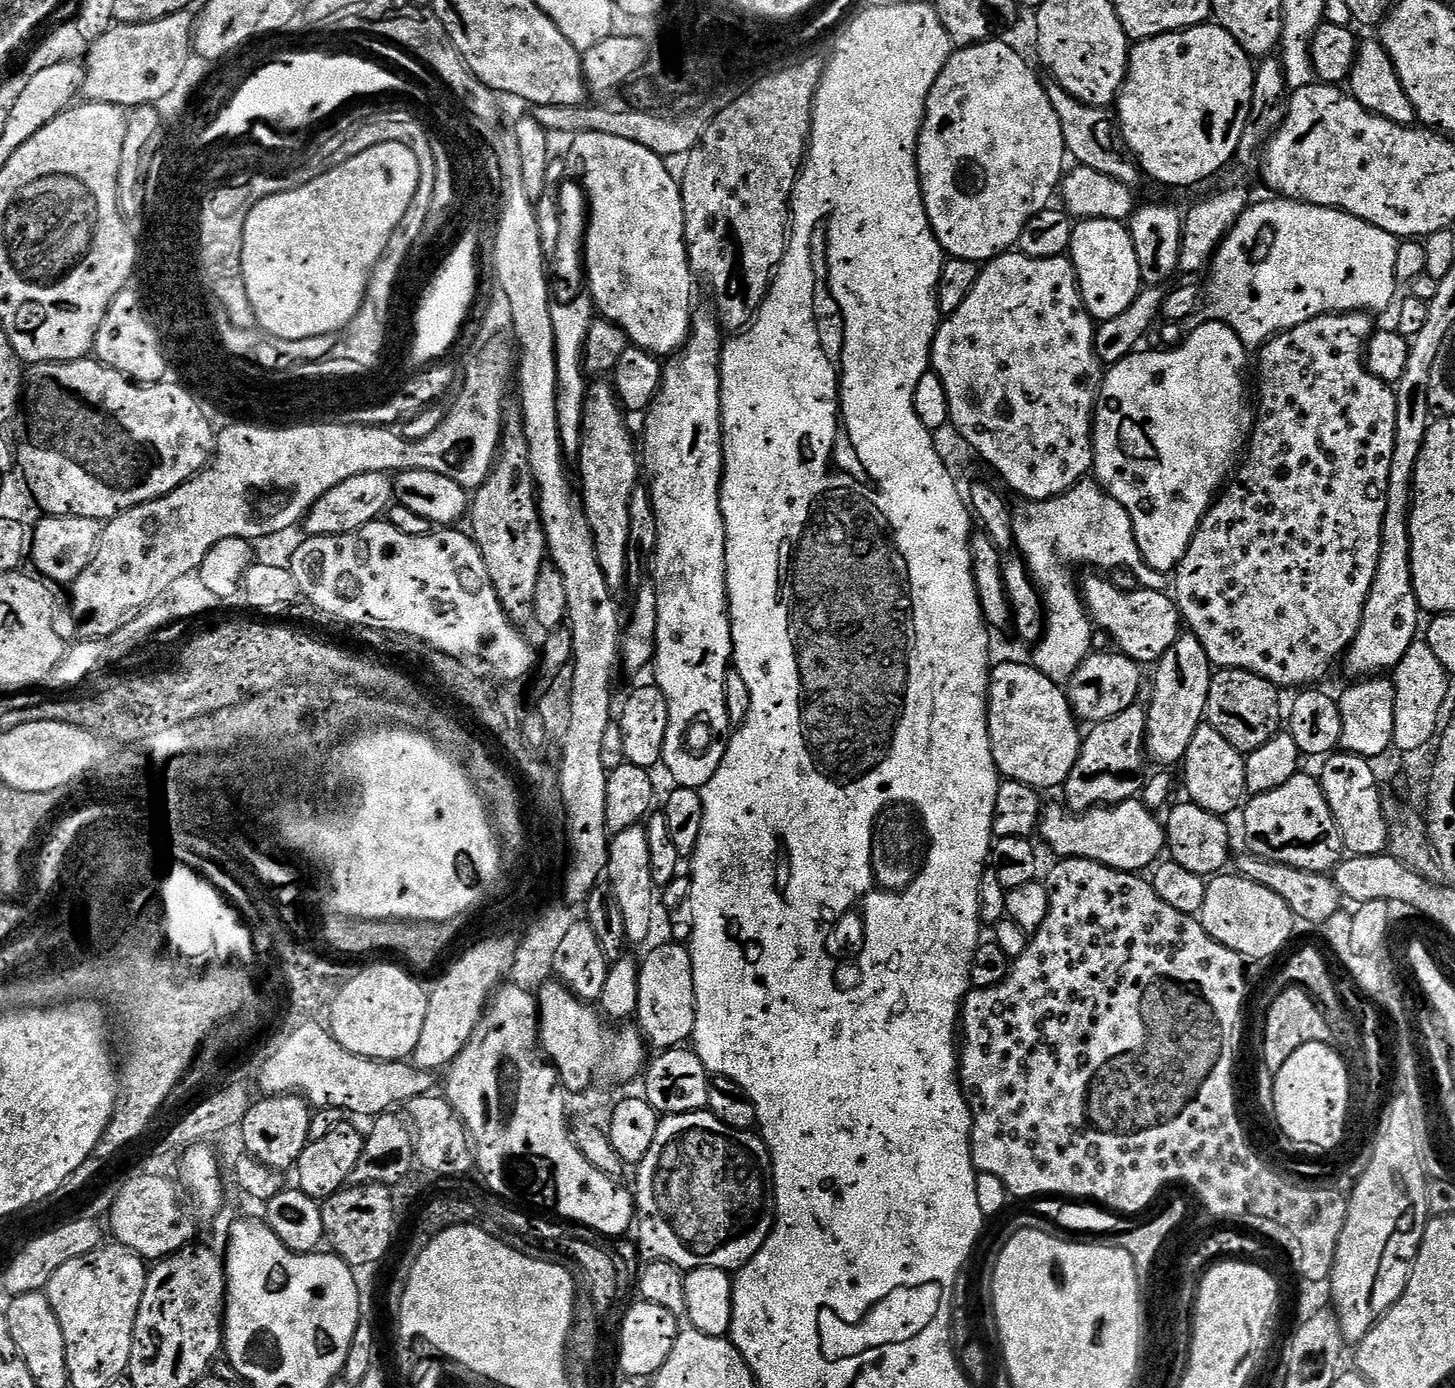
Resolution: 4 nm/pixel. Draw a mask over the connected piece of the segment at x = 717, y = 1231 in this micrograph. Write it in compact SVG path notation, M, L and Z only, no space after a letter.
M705 1110L702 1112L687 1112L677 1116L664 1116L658 1126L658 1134L654 1134L654 1146L650 1146L650 1154L638 1165L636 1176L636 1188L634 1187L634 1199L638 1213L638 1227L635 1229L636 1236L640 1239L641 1261L665 1260L674 1267L681 1270L691 1270L693 1268L717 1268L729 1274L735 1273L766 1242L766 1238L772 1232L774 1223L774 1204L770 1199L770 1157L768 1148L764 1145L759 1135L751 1131L740 1132L736 1128L727 1128L718 1118L714 1118L711 1112Z

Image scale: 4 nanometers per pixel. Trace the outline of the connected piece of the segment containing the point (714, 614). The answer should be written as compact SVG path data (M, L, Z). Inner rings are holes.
M697 315L692 322L692 331L688 334L688 341L682 351L675 358L669 359L662 368L660 381L660 393L656 401L646 413L648 425L644 428L644 448L642 444L642 456L648 459L648 468L652 471L652 484L650 483L650 495L654 514L656 515L656 550L650 560L652 575L650 580L656 587L658 624L656 634L656 654L654 671L656 670L655 687L666 698L668 707L668 725L666 726L667 744L664 745L664 759L662 768L672 775L672 784L681 788L703 788L710 778L718 770L722 758L728 749L728 737L730 735L730 717L728 715L728 698L726 695L726 681L732 664L732 618L728 614L728 582L726 579L726 534L724 532L724 519L720 509L720 483L724 477L724 427L720 421L720 353L724 351L726 343L722 335L722 329L711 315Z

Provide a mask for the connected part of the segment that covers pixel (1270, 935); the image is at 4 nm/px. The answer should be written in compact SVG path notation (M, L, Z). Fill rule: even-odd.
M1217 874L1207 881L1207 886L1198 919L1210 938L1249 961L1268 960L1287 946L1292 936L1294 917L1290 906L1286 906L1278 894L1235 874Z

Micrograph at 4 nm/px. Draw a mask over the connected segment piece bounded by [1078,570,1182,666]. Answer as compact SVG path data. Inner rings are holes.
M1088 570L1084 577L1079 577L1078 591L1083 599L1085 608L1088 609L1088 615L1095 627L1104 632L1113 640L1115 647L1130 659L1136 661L1141 666L1155 665L1162 659L1182 633L1182 617L1176 601L1171 595L1167 596L1167 591L1154 588L1137 587L1137 592L1123 592L1116 584L1111 584L1108 580L1103 580L1103 575L1095 571Z

